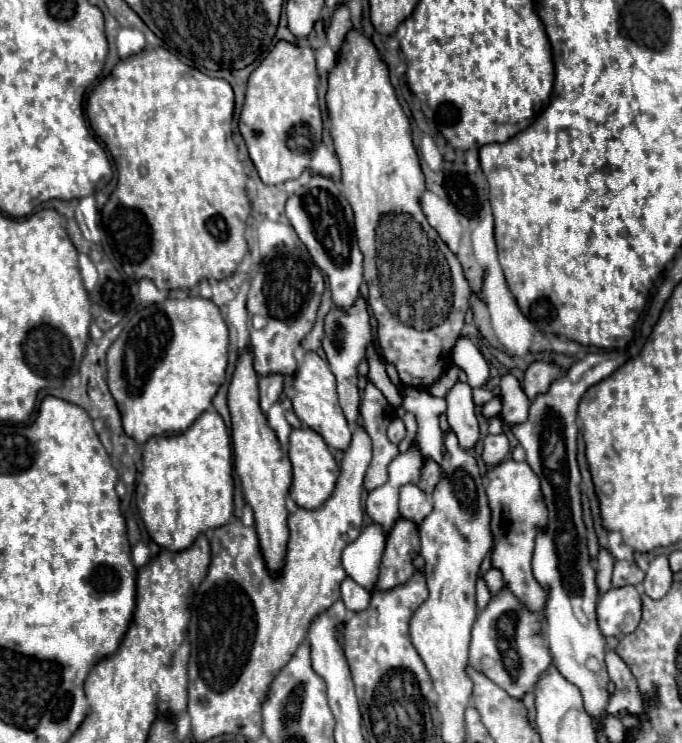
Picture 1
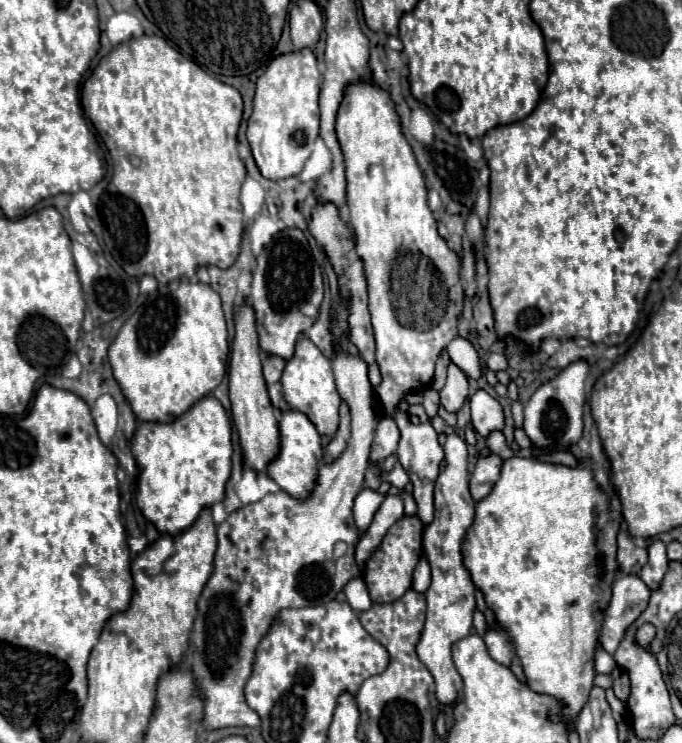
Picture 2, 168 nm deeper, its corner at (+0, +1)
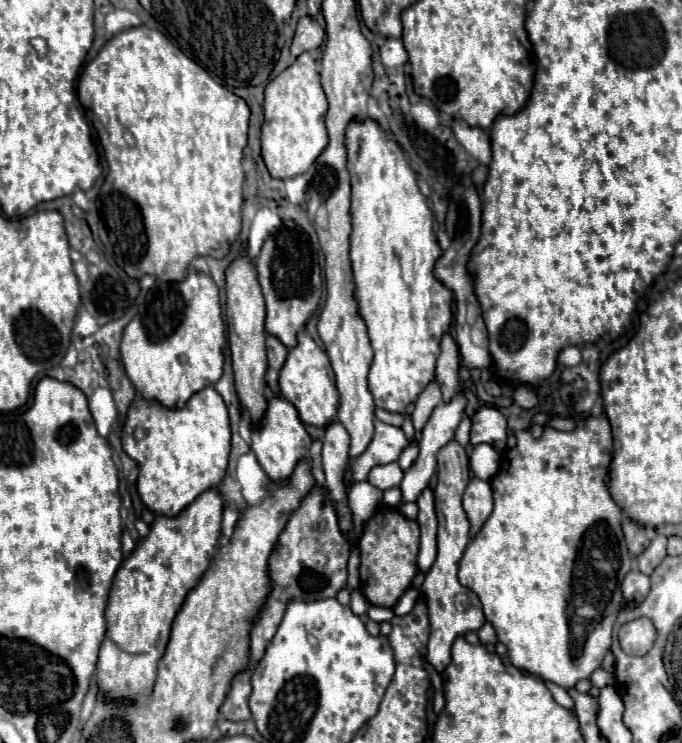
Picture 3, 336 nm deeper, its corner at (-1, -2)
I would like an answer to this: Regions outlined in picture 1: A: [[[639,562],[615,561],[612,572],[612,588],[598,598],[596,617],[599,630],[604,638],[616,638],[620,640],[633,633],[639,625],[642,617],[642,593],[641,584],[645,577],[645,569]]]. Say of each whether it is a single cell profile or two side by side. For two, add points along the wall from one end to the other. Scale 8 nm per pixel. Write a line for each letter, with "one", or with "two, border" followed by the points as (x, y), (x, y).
A: two, border (639, 587), (635, 584), (625, 584), (612, 588)

